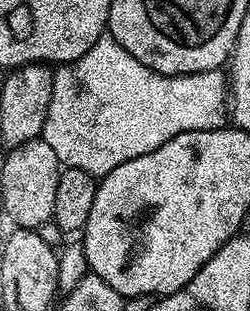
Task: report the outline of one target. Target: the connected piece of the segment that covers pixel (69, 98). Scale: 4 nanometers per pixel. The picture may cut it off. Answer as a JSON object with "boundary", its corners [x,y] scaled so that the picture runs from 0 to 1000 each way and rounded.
{"boundary":[[[412,119],[384,132],[384,145],[368,145],[368,158],[352,158],[352,170],[336,170],[336,183],[320,183],[284,203],[252,203],[216,228],[208,338],[192,344],[192,376],[176,389],[176,415],[160,444],[216,482],[236,527],[252,540],[336,543],[336,556],[404,569],[448,556],[448,543],[464,543],[472,531],[496,531],[496,518],[528,518],[528,505],[576,505],[576,492],[608,492],[624,479],[640,479],[648,466],[672,453],[688,453],[708,434],[752,428],[756,421],[864,415],[892,405],[908,392],[908,383],[912,254],[884,225],[788,228],[764,241],[648,241],[636,228],[616,228],[600,215],[572,215],[568,203],[544,196],[544,183],[516,177],[460,125]]]}

